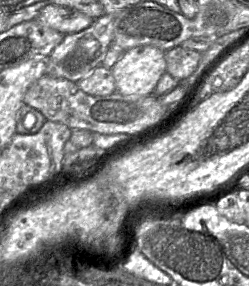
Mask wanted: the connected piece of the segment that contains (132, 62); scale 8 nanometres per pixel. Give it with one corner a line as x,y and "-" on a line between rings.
153,46
126,50
111,69
116,91
125,96
146,96
166,73
165,52

